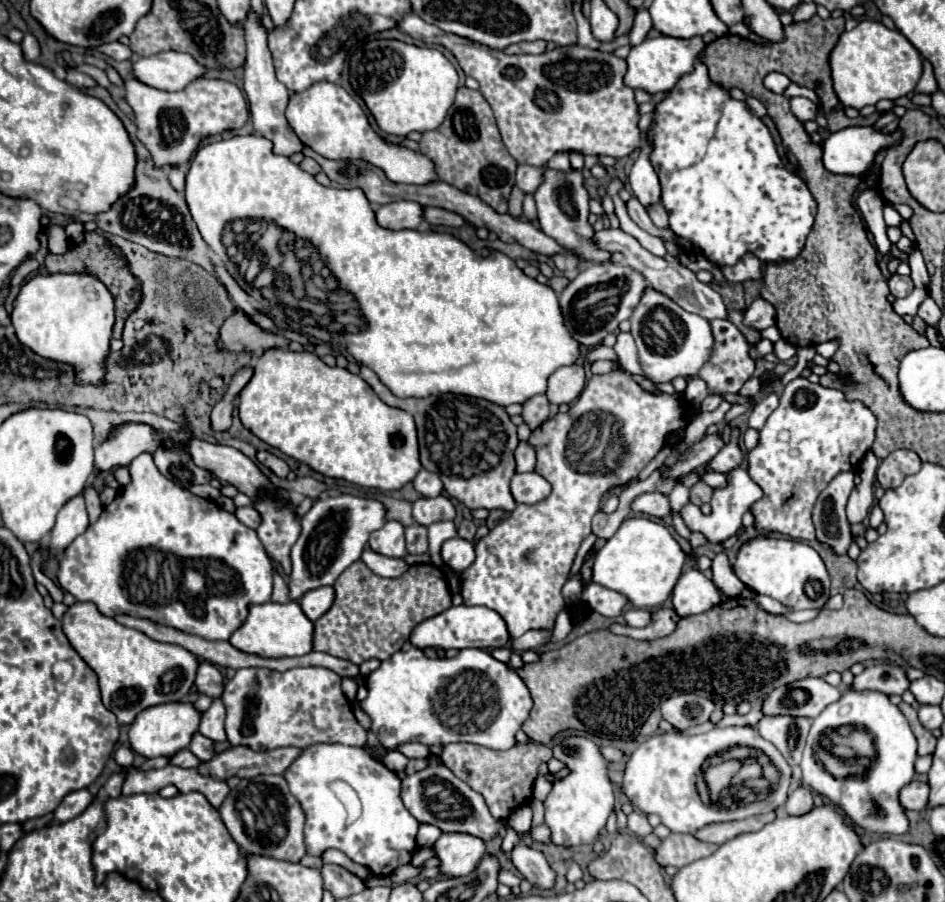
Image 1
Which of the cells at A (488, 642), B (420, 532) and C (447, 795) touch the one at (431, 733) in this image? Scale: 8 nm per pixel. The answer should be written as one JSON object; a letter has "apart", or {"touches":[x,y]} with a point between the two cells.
{"A":{"touches":[474,647]},"B":"apart","C":"apart"}

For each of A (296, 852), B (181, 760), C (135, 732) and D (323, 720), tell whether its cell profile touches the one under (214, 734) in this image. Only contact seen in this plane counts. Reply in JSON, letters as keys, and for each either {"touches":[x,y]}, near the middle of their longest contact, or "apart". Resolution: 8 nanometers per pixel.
{"A":"apart","B":"apart","C":{"touches":[199,721]},"D":{"touches":[225,717]}}

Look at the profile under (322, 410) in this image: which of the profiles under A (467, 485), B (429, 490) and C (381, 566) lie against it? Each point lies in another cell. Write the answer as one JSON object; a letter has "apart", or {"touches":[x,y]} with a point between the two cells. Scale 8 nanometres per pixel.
{"A":{"touches":[399,409]},"B":{"touches":[415,474]},"C":"apart"}

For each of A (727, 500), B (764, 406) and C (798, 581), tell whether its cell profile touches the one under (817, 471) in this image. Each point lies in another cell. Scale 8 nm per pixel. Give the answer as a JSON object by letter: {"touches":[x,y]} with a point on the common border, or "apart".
{"A":{"touches":[755,483]},"B":{"touches":[772,411]},"C":{"touches":[790,538]}}

